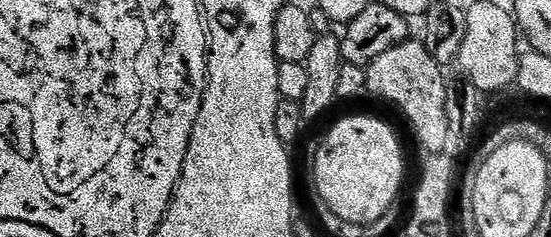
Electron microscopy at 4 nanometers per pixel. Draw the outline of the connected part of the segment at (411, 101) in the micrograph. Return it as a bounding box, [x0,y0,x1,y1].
[366,39,450,152]

